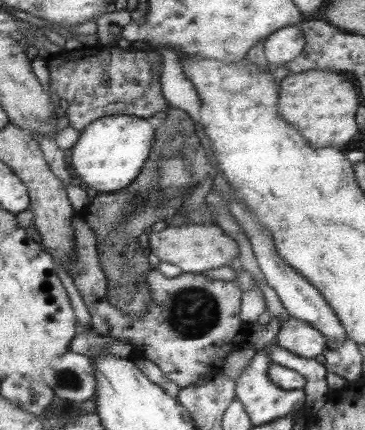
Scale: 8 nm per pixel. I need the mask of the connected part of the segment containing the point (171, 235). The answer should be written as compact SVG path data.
M216 224L162 225L146 235L145 244L159 262L174 264L181 272L197 275L230 264L239 255L239 242Z

